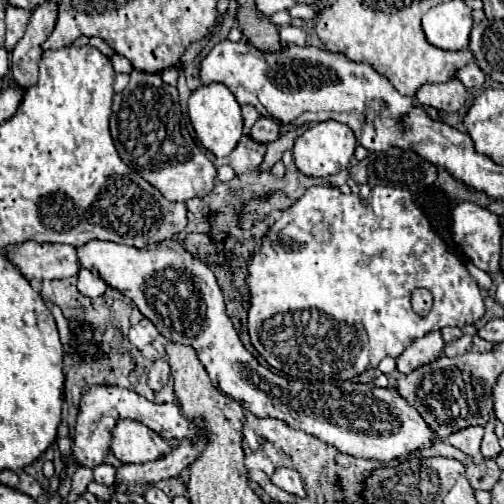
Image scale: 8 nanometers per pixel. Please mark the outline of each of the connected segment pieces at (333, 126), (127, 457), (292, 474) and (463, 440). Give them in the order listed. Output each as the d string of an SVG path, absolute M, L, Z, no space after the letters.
M326 120L326 122L314 122L308 126L308 130L304 134L300 134L296 138L296 144L292 148L294 154L294 162L298 166L298 170L306 176L332 176L344 168L350 166L350 160L354 156L354 148L356 148L356 138L354 132L336 120Z
M120 420L112 432L112 452L124 464L144 464L166 456L172 452L172 446L144 424L136 420Z
M278 468L278 470L274 470L274 474L270 476L270 482L276 484L278 488L282 488L282 490L294 494L294 496L306 496L302 478L292 468Z
M480 426L480 428L462 428L460 432L452 432L452 436L448 436L446 440L468 456L480 456L482 436L484 436L484 426Z

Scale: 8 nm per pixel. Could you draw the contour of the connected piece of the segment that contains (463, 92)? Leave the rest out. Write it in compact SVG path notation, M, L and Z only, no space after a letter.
M452 78L444 84L424 84L418 90L416 100L420 104L428 104L428 106L434 106L434 108L450 114L450 112L462 110L468 104L470 92L464 88L464 84L460 84L460 80Z

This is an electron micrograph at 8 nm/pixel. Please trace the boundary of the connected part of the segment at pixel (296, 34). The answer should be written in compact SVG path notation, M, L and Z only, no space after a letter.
M282 26L279 33L283 44L304 46L306 38L308 38L308 34L304 32L304 28L300 28L300 26Z

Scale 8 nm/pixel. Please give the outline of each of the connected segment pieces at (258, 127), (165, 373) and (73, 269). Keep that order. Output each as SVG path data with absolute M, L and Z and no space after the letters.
M266 116L258 118L258 122L250 130L250 138L256 142L262 142L262 144L268 144L268 142L276 140L278 136L280 136L278 122L272 118L266 118Z
M162 358L156 360L152 370L150 370L150 374L148 374L148 386L154 392L158 392L158 390L162 390L166 386L168 378L170 378L170 366L168 366L168 362L162 360Z
M24 242L10 246L4 256L28 280L54 280L70 278L80 270L76 248L68 244L38 244Z

